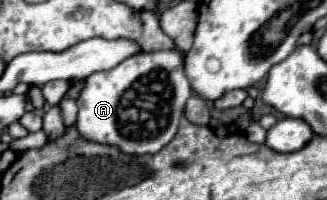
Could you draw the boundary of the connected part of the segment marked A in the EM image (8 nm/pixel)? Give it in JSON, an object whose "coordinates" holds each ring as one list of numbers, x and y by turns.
{"coordinates":[[181,51,139,53,111,71,93,73,85,79,85,89,77,99,77,129,85,139,115,145,123,153,157,153,177,133,185,101,191,95,193,91,185,77]]}

